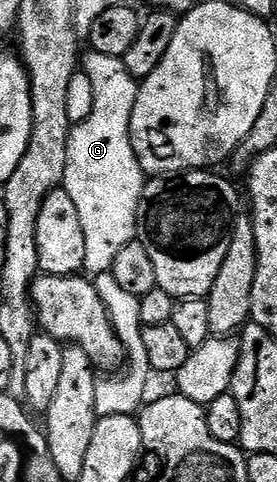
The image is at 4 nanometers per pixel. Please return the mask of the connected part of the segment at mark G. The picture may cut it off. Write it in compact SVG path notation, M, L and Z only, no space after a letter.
M91 49L81 57L81 71L93 89L89 119L72 128L67 144L67 162L62 188L77 206L81 231L85 231L84 270L88 274L110 273L113 259L137 237L137 207L145 174L131 142L132 109L140 82L125 71L123 58L101 55Z

